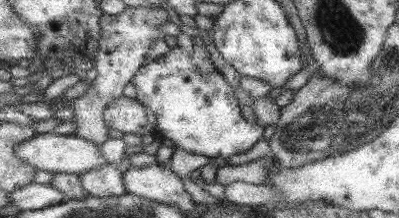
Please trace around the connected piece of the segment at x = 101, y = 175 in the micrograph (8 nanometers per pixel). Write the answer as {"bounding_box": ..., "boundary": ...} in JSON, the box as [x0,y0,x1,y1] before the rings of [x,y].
{"bounding_box":[80,165,126,198],"boundary":[[[103,165],[80,174],[83,188],[93,196],[109,198],[123,196],[126,192],[124,172],[116,165]]]}

